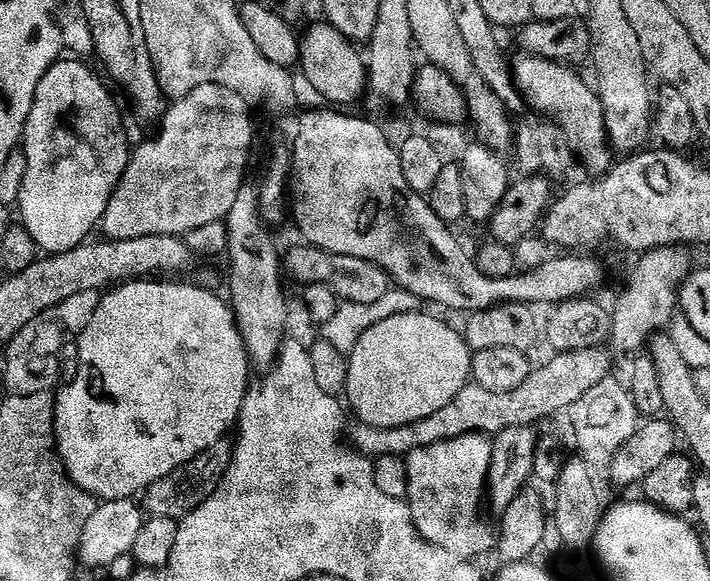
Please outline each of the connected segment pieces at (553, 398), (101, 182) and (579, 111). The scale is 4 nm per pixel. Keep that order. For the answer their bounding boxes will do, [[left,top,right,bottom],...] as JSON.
[[350,347,612,458],[18,58,130,254],[512,55,614,174]]

